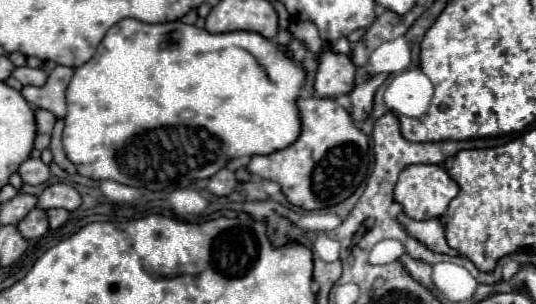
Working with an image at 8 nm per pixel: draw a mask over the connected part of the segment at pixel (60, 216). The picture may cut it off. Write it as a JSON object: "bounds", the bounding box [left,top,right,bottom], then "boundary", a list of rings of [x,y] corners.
{"bounds":[47,208,69,230],"boundary":[[[51,208],[51,210],[47,210],[47,216],[49,216],[51,228],[55,230],[55,228],[59,228],[59,226],[65,224],[65,220],[69,218],[69,212],[63,210],[63,208]]]}

